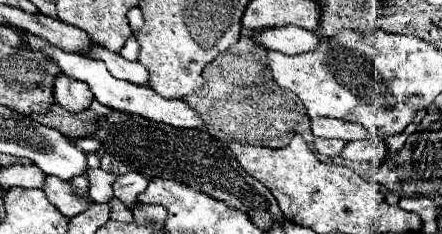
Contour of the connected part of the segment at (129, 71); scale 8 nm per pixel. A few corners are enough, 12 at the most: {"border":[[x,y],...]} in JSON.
{"border":[[96,47],[84,53],[106,63],[116,79],[134,85],[148,83],[148,71],[138,61]]}

